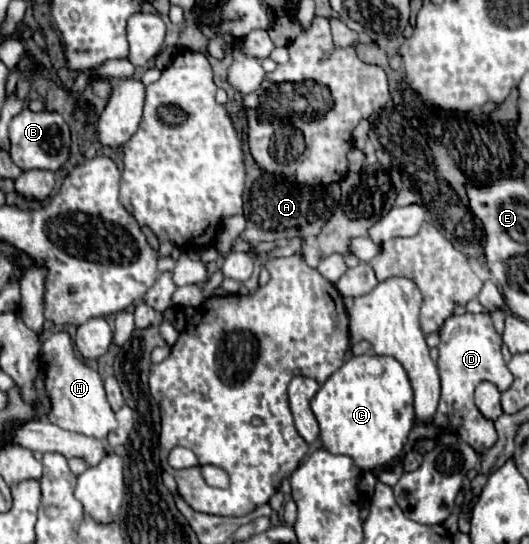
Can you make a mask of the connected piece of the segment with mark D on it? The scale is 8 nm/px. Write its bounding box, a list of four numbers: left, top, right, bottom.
[433,312,513,454]

